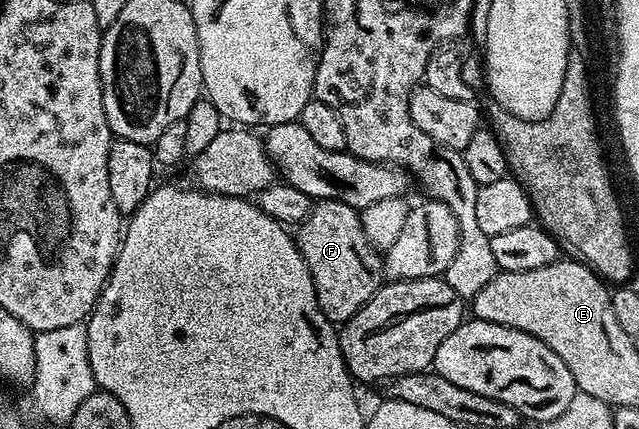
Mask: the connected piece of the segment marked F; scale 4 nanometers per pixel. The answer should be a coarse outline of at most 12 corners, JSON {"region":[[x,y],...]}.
{"region":[[319,200],[297,229],[320,310],[345,324],[382,287],[359,209]]}

